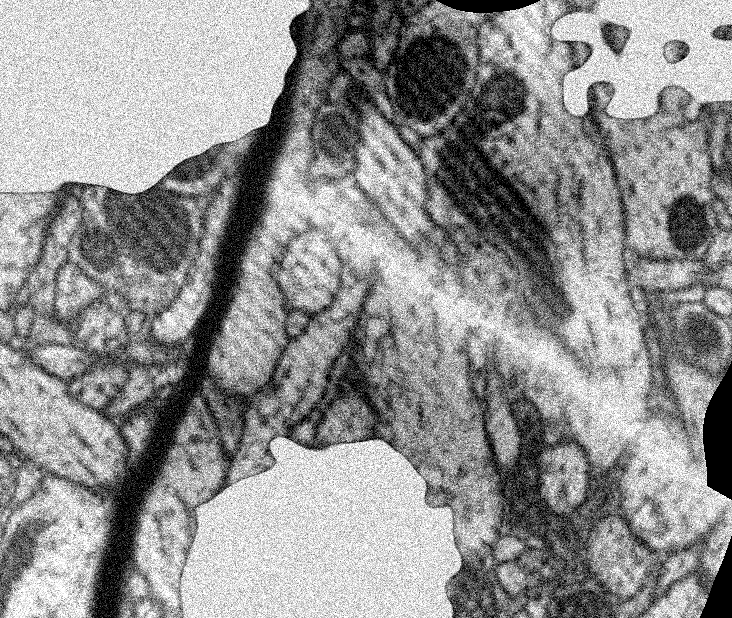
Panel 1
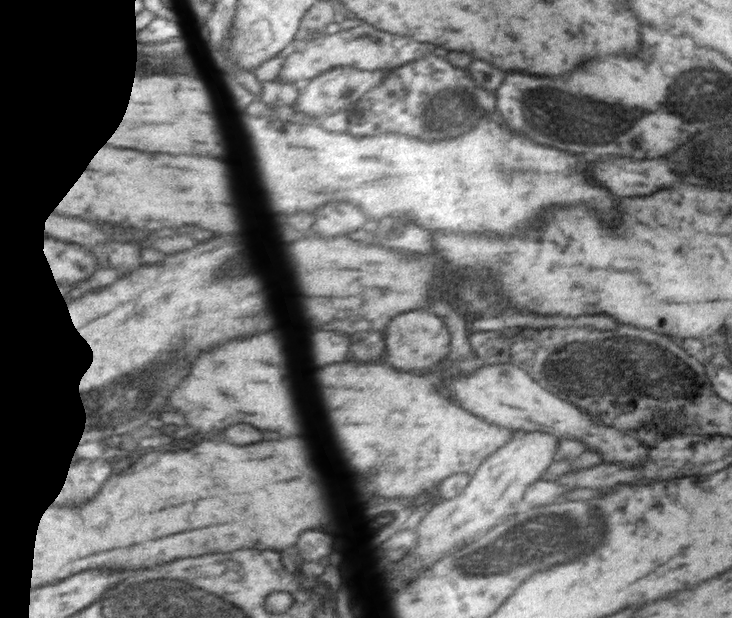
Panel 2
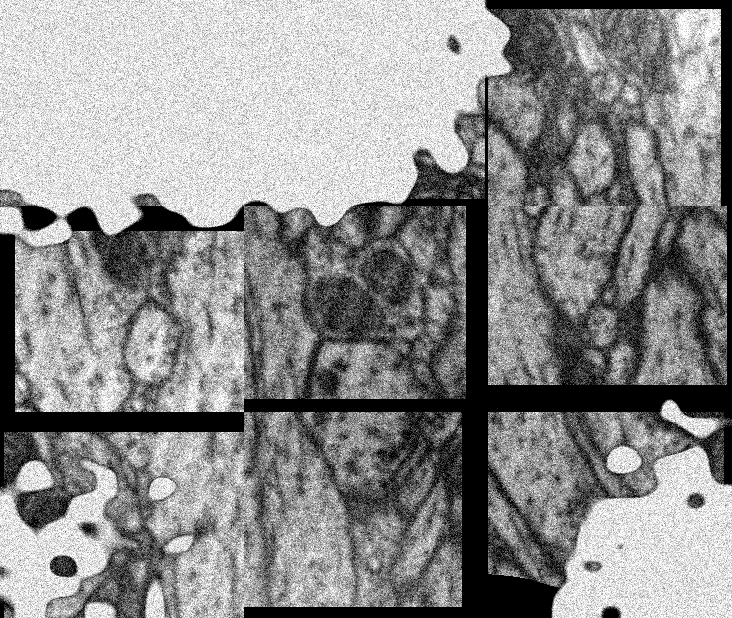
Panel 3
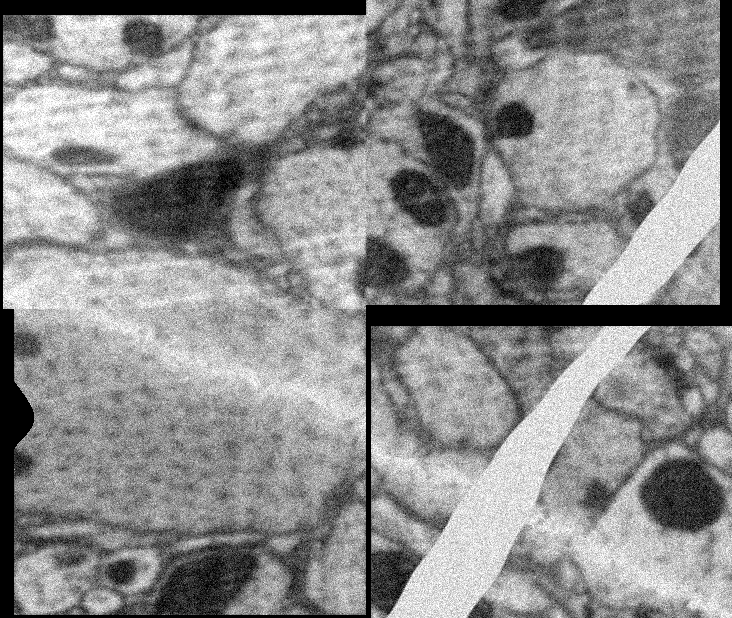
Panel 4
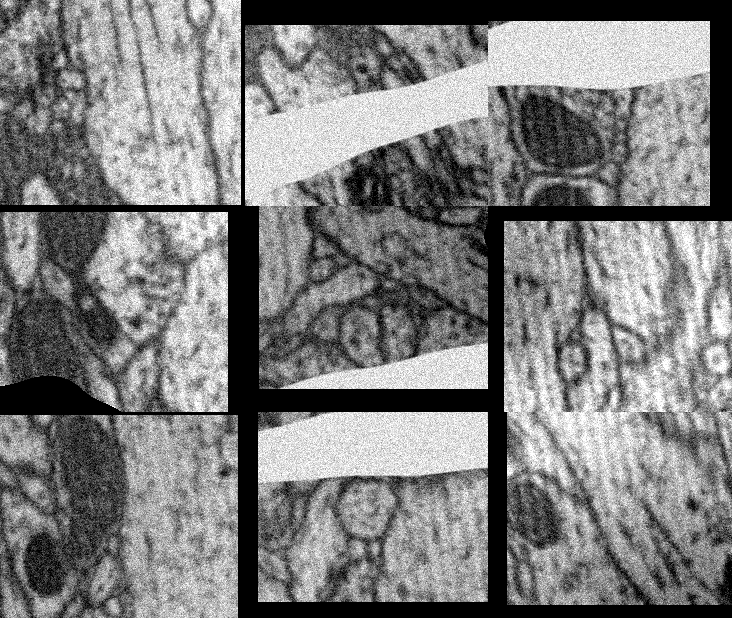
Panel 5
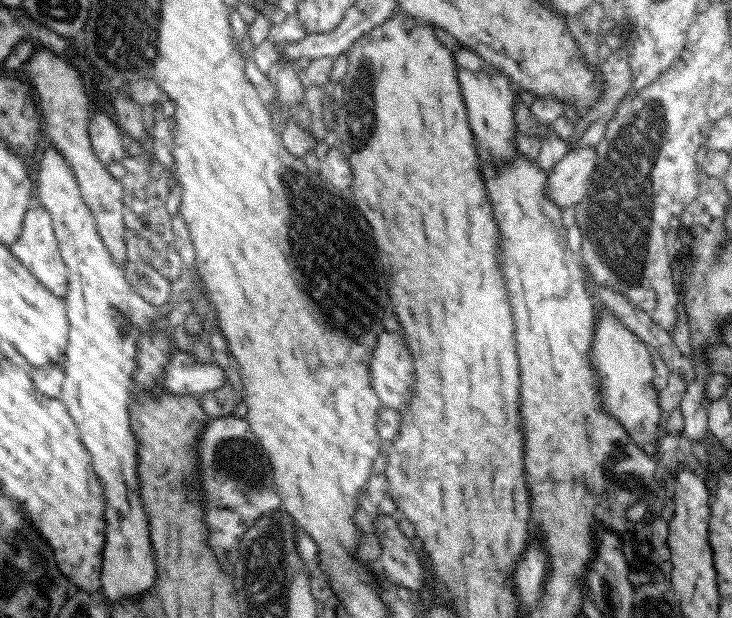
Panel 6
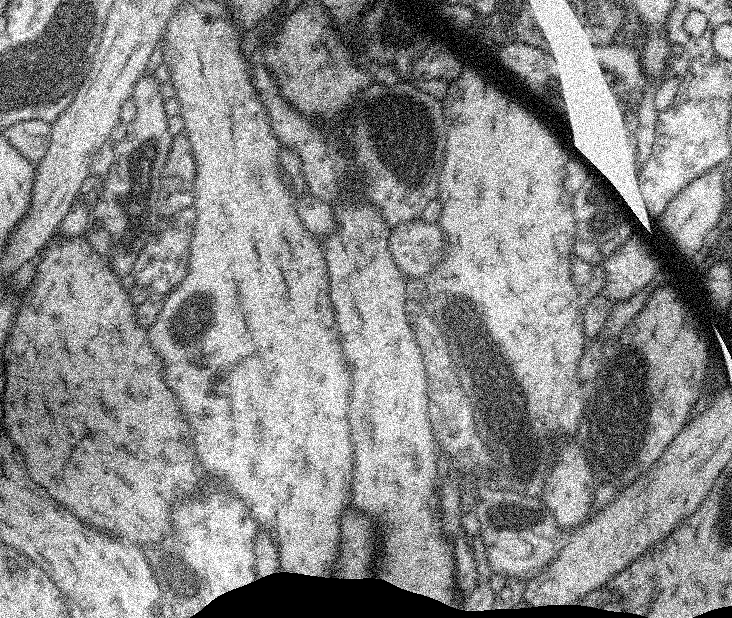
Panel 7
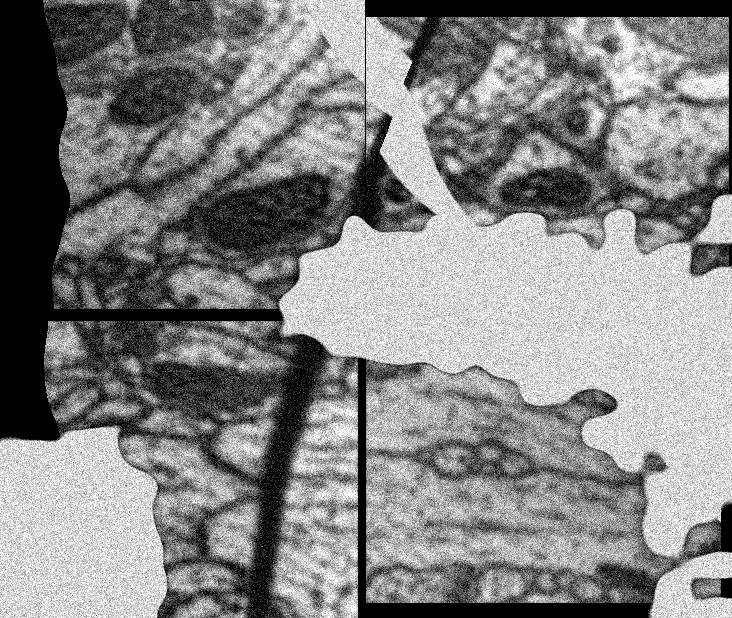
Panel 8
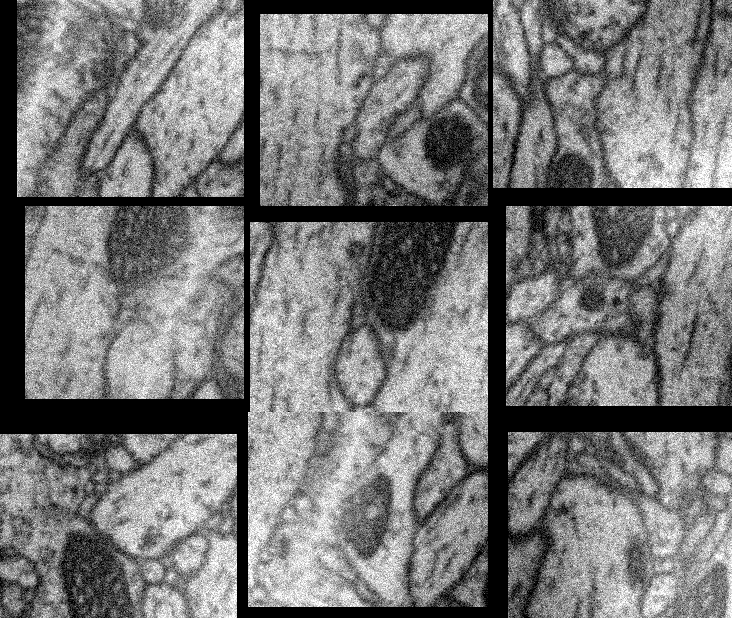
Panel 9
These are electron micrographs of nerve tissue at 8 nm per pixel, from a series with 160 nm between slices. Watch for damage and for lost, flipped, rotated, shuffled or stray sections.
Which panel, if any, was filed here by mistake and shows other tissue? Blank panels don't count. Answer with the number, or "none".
4

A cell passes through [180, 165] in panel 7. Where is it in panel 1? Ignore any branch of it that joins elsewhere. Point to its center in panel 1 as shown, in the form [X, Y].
[75, 290]

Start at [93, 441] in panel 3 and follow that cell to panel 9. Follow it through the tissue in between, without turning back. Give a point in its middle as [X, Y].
[396, 92]

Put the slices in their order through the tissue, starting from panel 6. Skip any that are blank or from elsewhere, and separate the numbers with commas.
6, 9, 3, 1, 5, 2, 8, 7

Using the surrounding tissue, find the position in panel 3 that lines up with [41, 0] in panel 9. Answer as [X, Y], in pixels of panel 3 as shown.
[472, 175]

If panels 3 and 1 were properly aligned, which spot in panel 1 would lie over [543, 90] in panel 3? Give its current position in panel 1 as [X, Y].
[579, 584]

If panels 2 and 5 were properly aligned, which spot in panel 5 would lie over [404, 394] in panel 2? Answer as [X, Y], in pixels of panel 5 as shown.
[313, 492]

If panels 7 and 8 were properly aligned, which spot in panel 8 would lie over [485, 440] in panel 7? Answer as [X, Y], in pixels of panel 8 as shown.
[239, 365]

